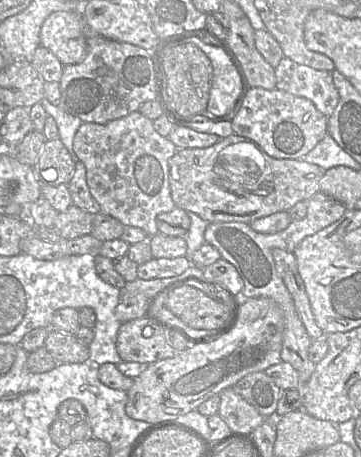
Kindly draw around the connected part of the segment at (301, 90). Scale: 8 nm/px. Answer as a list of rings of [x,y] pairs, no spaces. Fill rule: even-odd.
[[[284,56],[275,68],[276,88],[311,100],[327,118],[338,105],[340,96],[332,72],[300,65]]]

